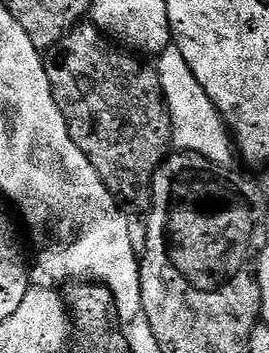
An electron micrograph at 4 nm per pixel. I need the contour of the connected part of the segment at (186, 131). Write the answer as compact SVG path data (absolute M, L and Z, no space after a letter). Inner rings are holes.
M169 47L159 54L158 72L164 98L172 120L172 143L177 150L185 153L202 155L212 164L227 167L234 161L234 142L227 125L220 118L220 113L214 103L202 91L202 83L194 79L190 67L186 67L186 59L182 59L182 51Z

